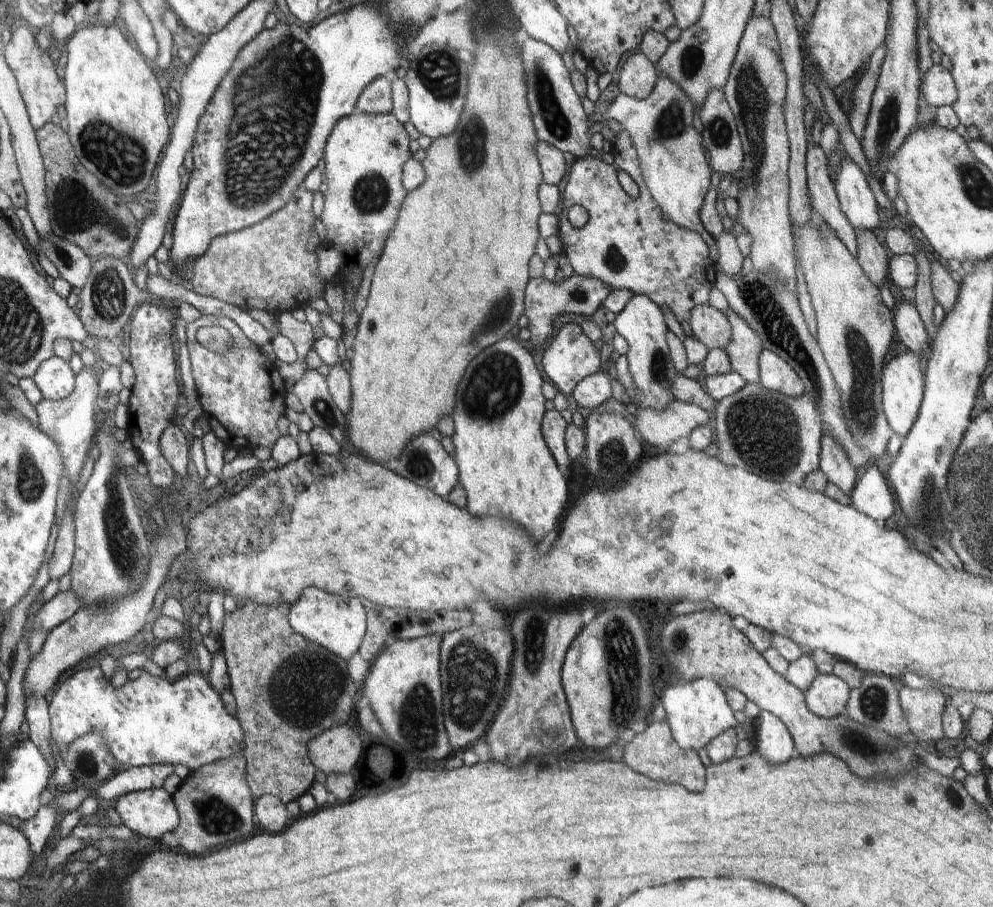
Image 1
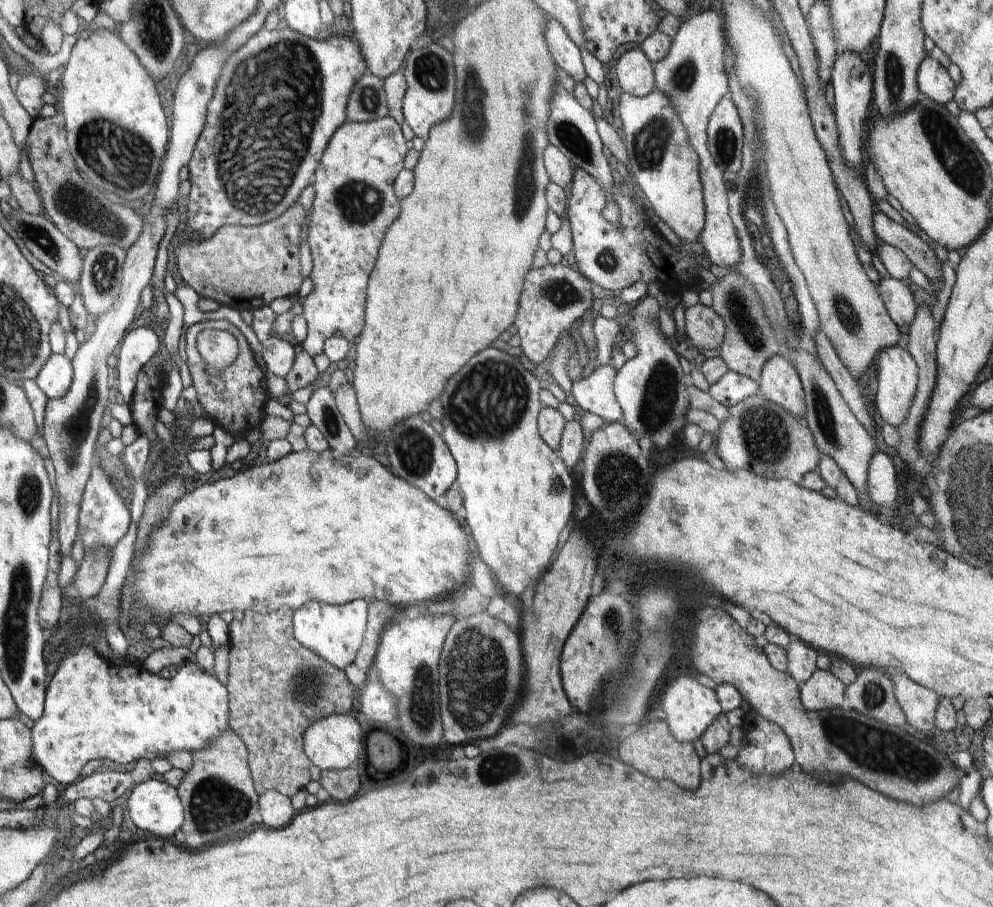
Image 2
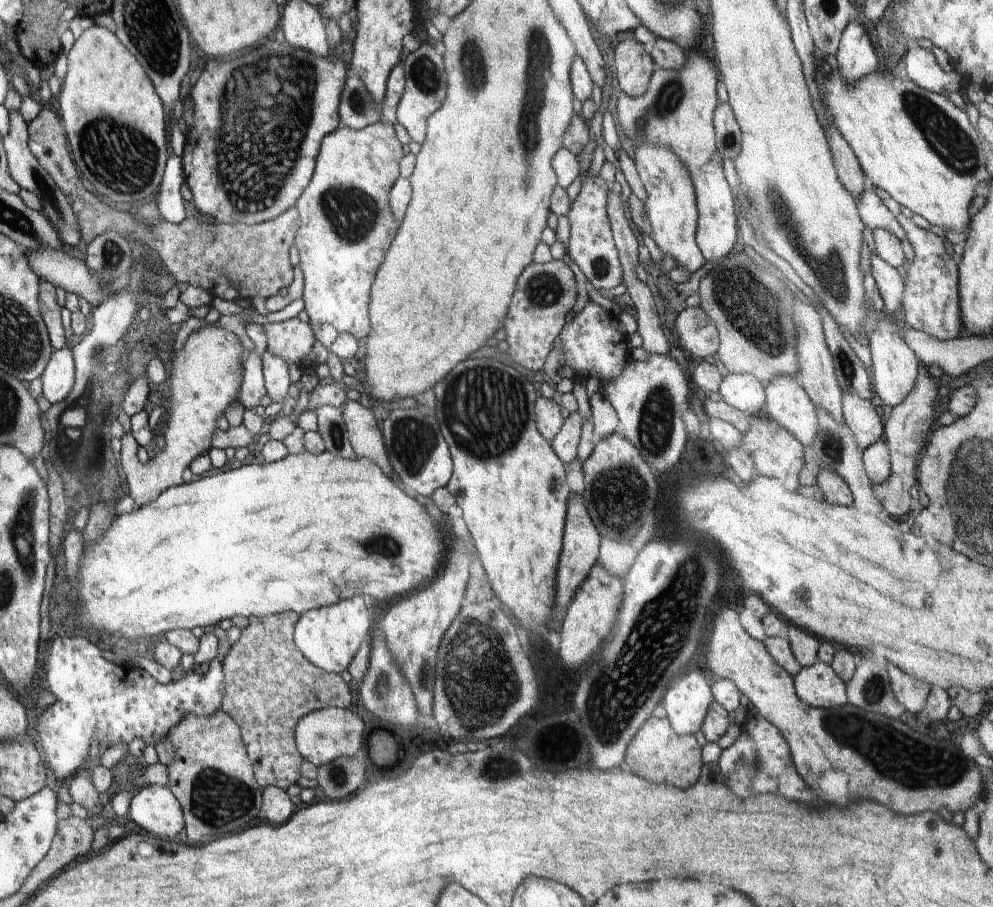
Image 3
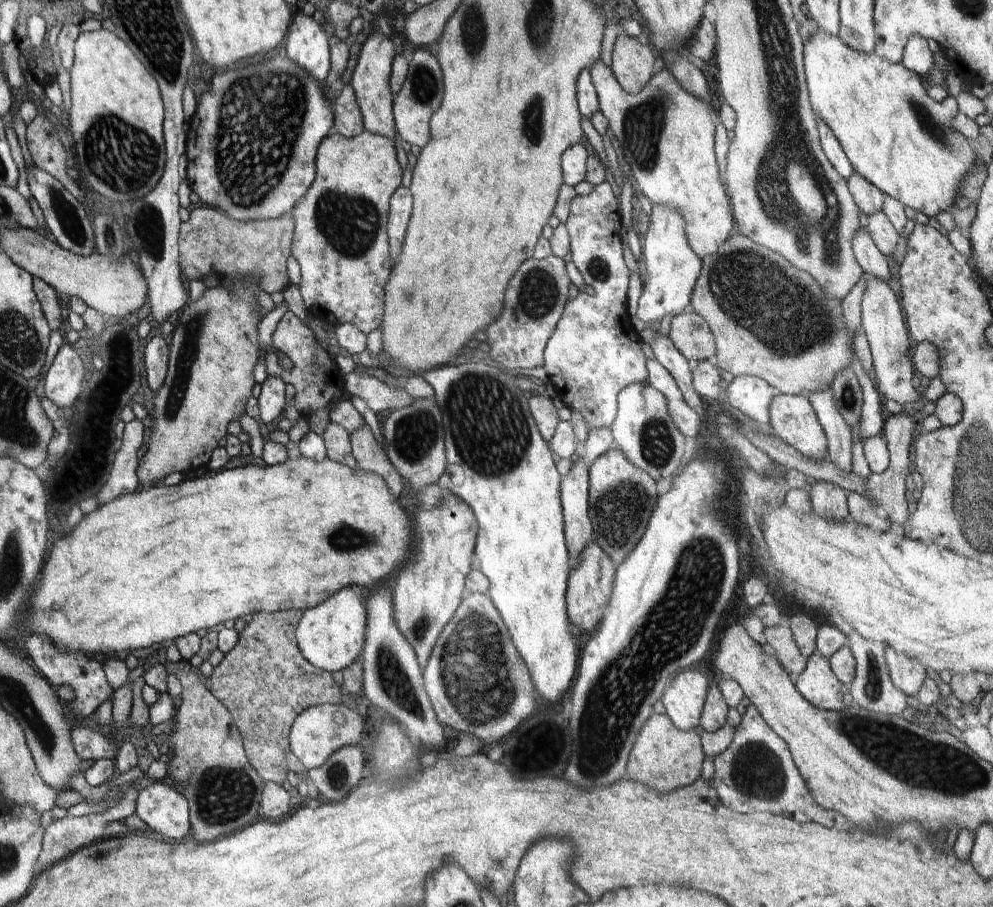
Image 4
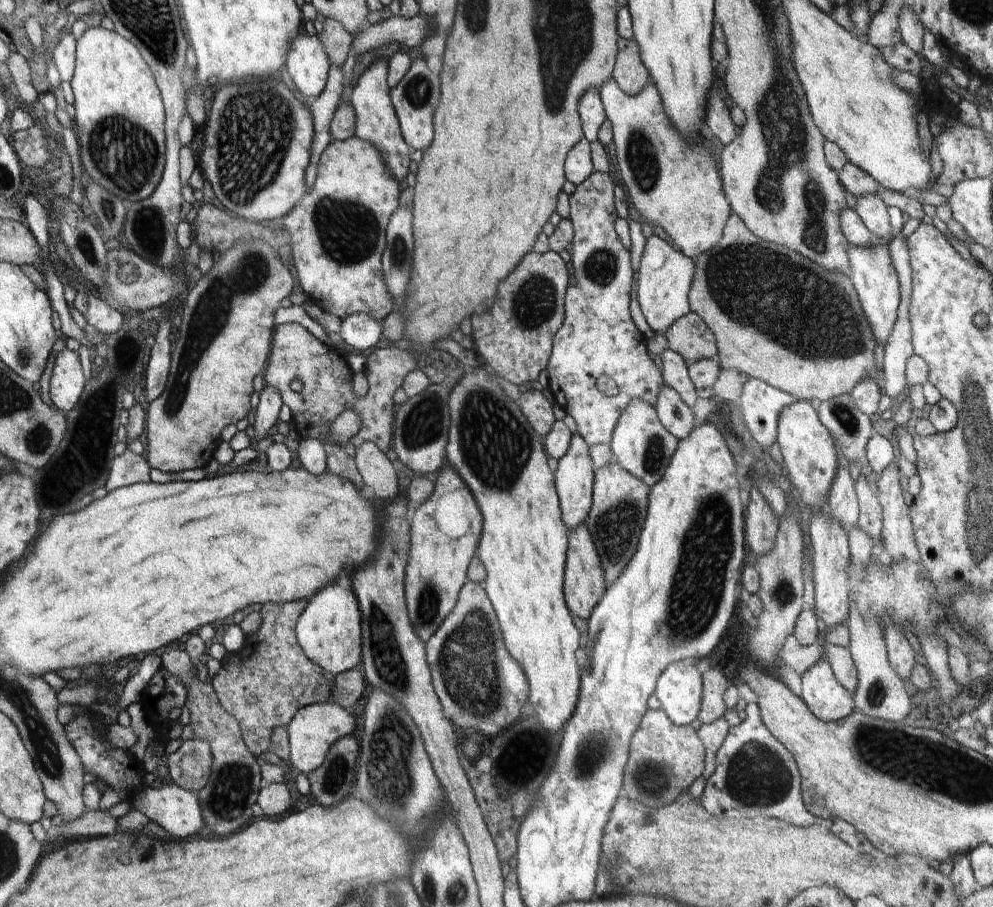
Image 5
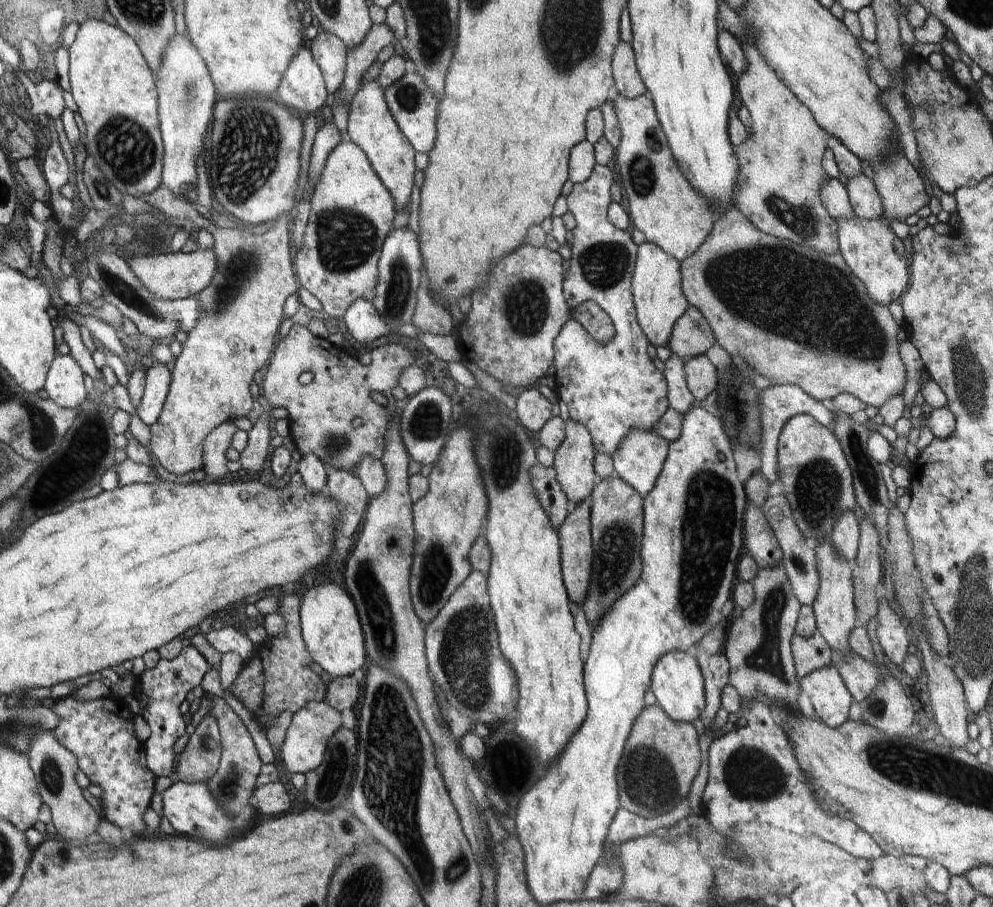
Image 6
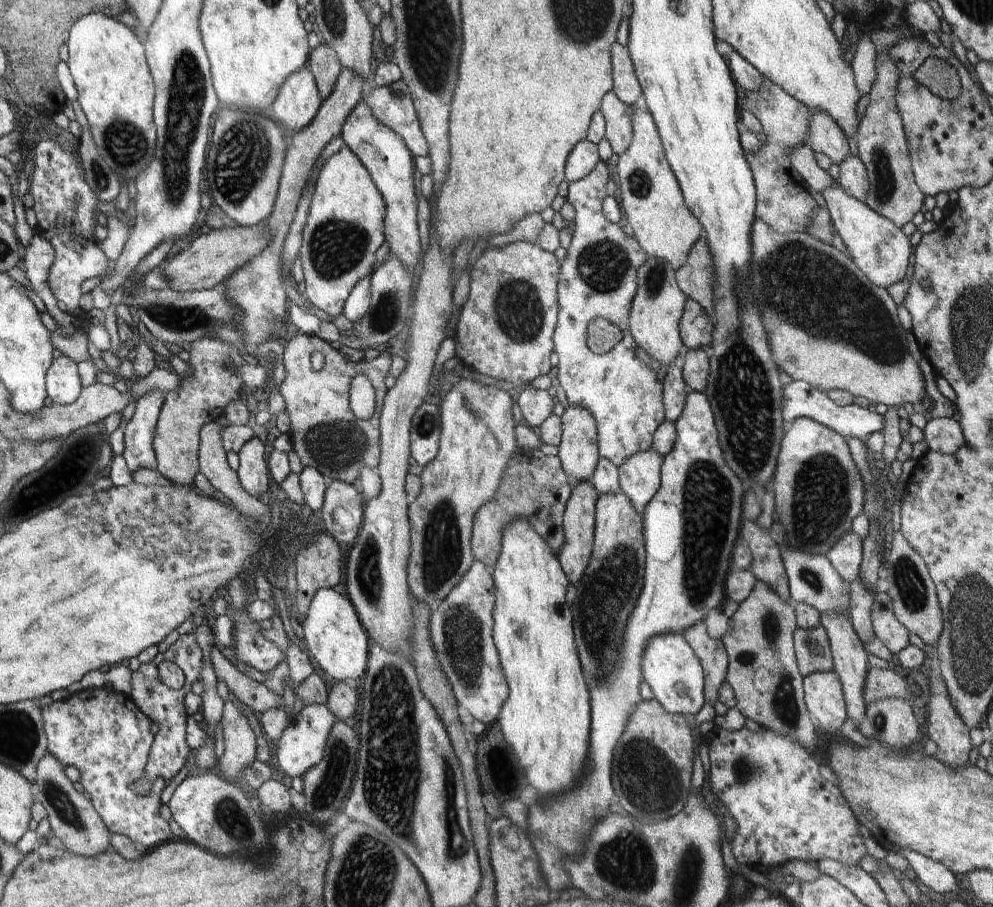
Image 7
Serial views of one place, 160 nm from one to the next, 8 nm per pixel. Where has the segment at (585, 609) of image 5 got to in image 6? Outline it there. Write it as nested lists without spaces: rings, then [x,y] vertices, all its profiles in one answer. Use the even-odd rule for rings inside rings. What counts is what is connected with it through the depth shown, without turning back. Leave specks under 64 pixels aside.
[[[582,501],[569,514],[559,528],[561,548],[561,571],[564,586],[572,602],[578,606],[584,602],[590,586],[590,575],[593,563],[593,544],[591,541],[591,509]]]

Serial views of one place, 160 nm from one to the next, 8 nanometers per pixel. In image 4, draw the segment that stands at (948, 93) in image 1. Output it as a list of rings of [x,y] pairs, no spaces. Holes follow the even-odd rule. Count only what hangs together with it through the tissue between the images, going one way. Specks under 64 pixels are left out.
[[[912,35],[903,50],[902,64],[912,72],[915,72],[924,82],[931,85],[931,68],[933,67],[933,52],[928,41],[922,36]]]

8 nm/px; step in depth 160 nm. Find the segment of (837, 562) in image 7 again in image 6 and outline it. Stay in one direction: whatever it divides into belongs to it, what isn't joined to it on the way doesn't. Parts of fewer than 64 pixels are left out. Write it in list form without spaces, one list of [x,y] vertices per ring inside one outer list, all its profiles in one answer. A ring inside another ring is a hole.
[[[845,510],[838,519],[834,521],[832,544],[838,549],[852,565],[852,560],[857,556],[859,548],[859,522],[854,511]]]

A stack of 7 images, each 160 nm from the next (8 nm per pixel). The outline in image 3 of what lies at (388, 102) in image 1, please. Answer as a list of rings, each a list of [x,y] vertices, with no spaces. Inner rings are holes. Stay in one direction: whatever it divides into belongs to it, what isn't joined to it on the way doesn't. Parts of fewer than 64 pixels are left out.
[[[351,72],[345,80],[338,112],[342,126],[354,130],[363,129],[382,118],[372,95],[367,91],[360,77]]]

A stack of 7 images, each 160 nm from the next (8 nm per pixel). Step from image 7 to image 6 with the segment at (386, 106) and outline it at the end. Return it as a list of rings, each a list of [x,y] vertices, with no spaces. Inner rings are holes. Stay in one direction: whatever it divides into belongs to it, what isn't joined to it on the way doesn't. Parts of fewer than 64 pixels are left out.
[[[409,66],[407,73],[394,82],[392,86],[383,90],[386,106],[390,110],[394,122],[399,130],[406,136],[407,141],[415,151],[428,154],[432,150],[437,135],[437,98],[430,92],[424,77],[419,75],[415,68]]]

